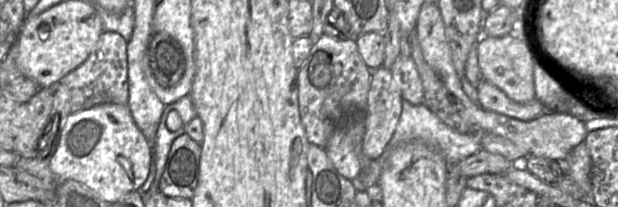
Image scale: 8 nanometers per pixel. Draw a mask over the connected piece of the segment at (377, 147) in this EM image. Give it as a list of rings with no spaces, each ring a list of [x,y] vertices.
[[[381,66],[372,72],[365,110],[366,132],[362,154],[369,160],[379,160],[390,143],[402,113],[400,89],[390,69]]]

